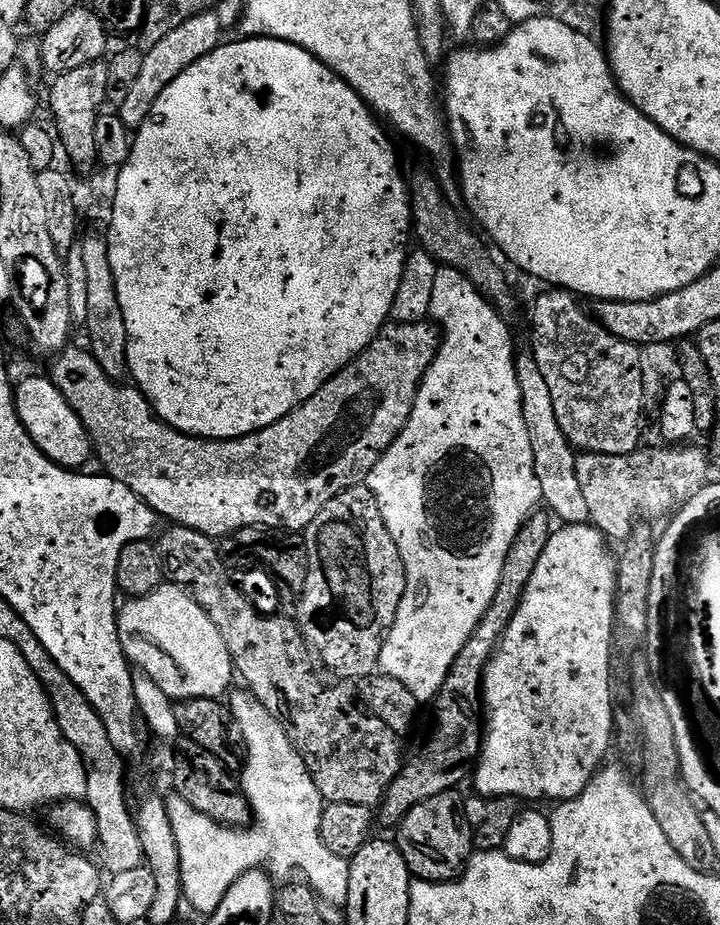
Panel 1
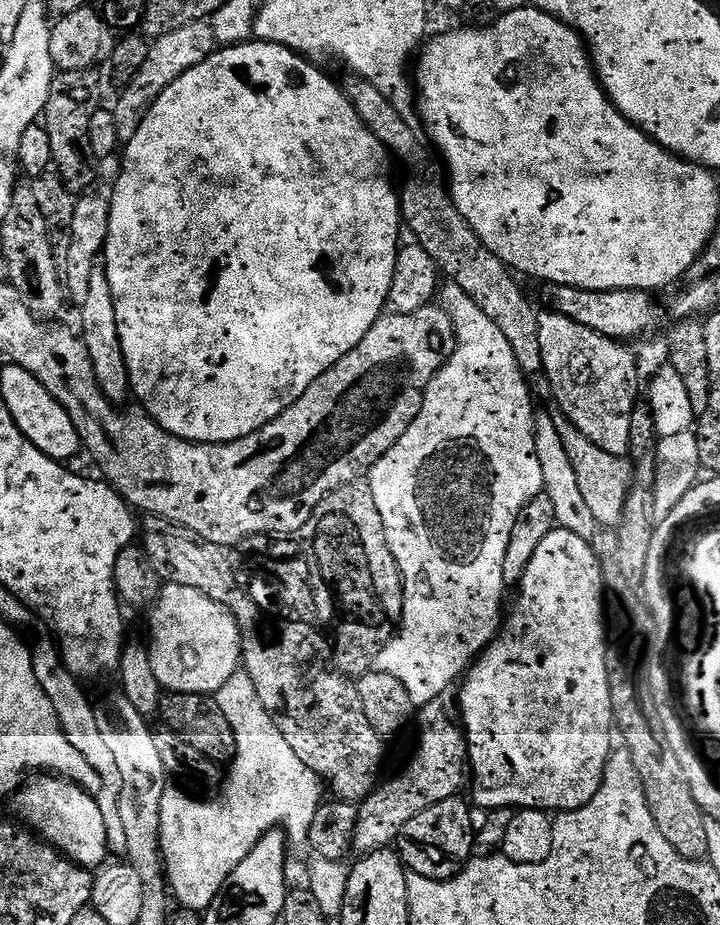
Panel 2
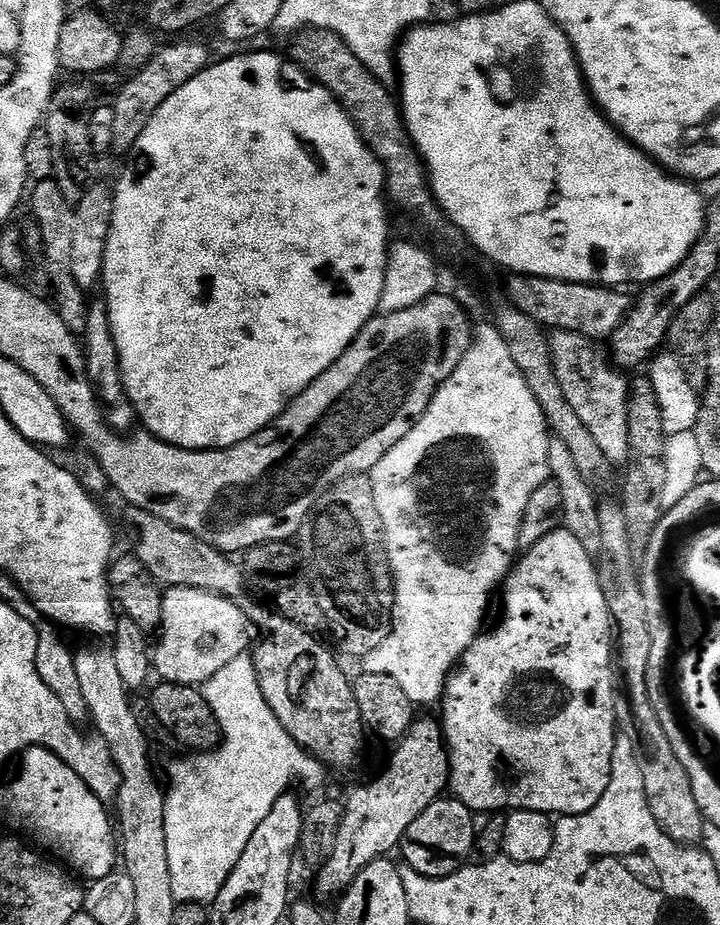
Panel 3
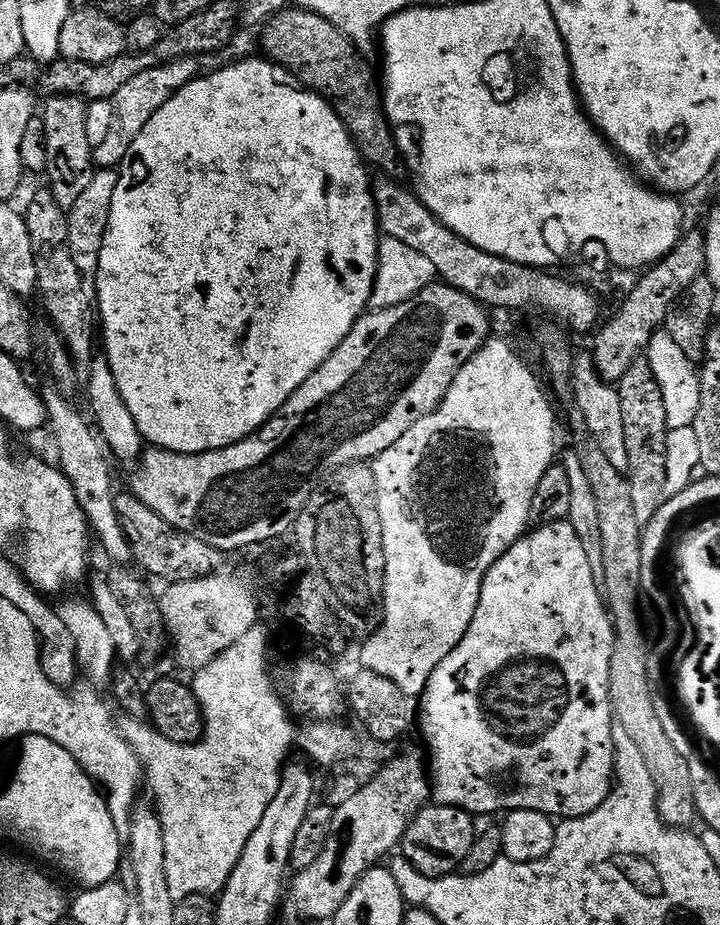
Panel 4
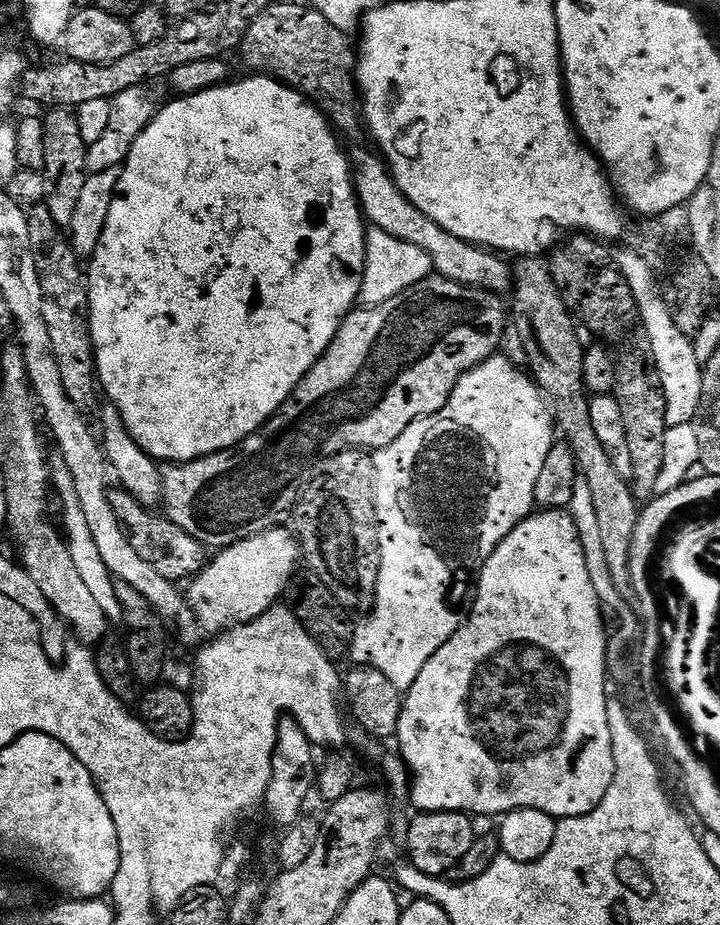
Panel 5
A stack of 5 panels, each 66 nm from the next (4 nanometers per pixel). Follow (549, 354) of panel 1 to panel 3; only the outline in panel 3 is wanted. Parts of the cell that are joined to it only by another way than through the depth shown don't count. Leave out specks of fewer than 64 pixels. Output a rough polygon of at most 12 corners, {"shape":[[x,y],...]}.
{"shape":[[553,331],[562,394],[602,454],[627,465],[630,380],[597,341]]}

